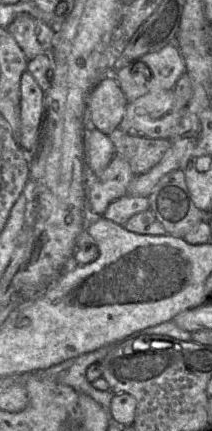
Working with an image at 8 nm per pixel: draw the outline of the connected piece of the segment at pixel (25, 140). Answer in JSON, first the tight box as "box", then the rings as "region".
{"box":[20,70,45,154],"region":[[[27,70],[22,74],[20,85],[20,147],[30,154],[41,120],[45,92]]]}

